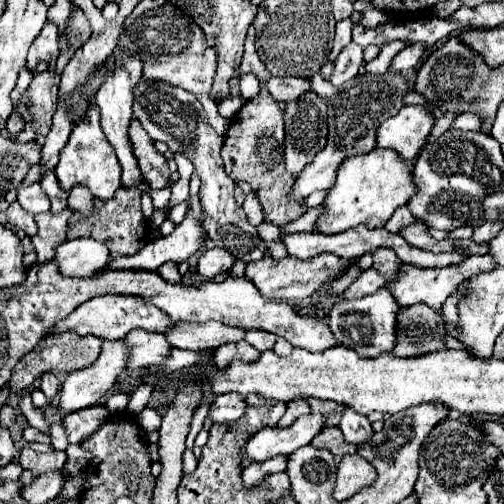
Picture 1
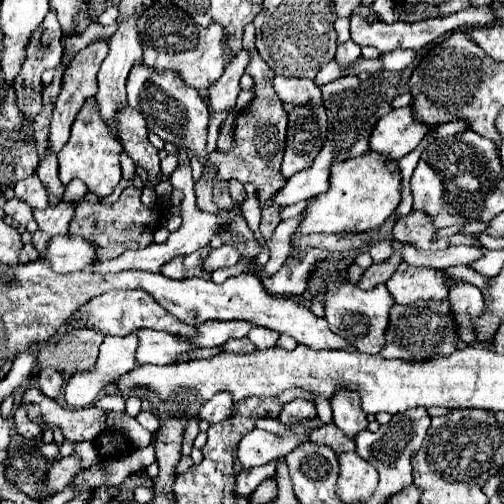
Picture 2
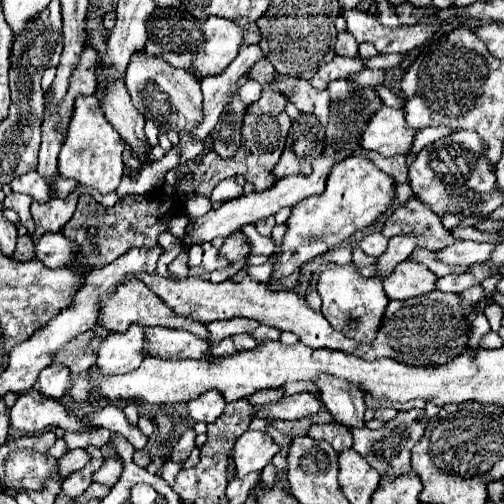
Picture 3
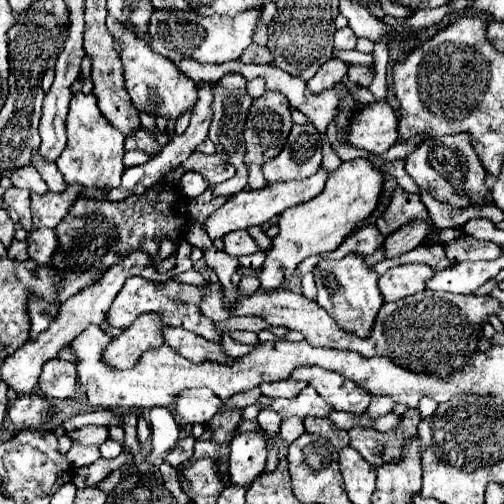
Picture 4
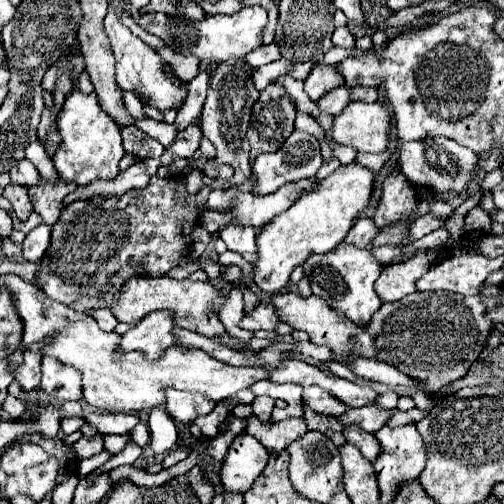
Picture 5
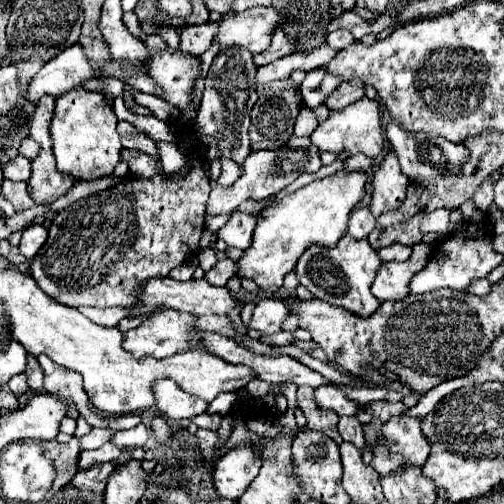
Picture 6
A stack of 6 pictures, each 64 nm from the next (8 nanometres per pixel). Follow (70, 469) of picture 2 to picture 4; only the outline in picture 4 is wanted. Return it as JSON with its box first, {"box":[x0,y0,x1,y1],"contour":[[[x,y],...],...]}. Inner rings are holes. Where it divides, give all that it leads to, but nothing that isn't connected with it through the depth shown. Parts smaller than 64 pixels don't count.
{"box":[66,444,100,468],"contour":[[[74,444],[68,450],[66,458],[68,458],[68,462],[74,468],[80,468],[80,466],[88,466],[94,460],[98,460],[100,458],[100,450],[98,450],[98,446],[80,446],[80,444]]]}

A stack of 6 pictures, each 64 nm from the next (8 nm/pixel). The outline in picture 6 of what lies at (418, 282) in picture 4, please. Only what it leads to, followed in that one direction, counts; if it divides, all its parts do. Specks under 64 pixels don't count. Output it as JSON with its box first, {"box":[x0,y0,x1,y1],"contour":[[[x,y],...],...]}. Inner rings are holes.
{"box":[372,244,432,300],"contour":[[[416,244],[412,250],[412,256],[406,262],[384,262],[380,266],[380,272],[376,274],[376,280],[372,284],[372,294],[380,300],[402,300],[410,294],[410,280],[414,274],[418,274],[430,260],[432,248],[428,244]]]}

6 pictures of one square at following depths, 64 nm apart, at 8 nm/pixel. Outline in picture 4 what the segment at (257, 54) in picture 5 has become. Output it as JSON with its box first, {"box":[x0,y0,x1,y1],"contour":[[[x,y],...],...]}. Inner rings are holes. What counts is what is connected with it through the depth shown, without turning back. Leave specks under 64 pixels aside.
{"box":[238,44,272,64],"contour":[[[250,44],[250,48],[246,48],[238,60],[242,64],[270,64],[272,62],[272,54],[266,50],[266,46]]]}

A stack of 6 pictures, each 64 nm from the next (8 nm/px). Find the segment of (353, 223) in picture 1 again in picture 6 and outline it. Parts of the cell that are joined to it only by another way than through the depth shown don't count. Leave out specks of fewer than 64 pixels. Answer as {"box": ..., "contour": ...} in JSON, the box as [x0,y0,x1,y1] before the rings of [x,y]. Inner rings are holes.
{"box":[238,170,366,292],"contour":[[[340,170],[334,176],[316,180],[270,206],[256,224],[252,248],[238,260],[240,274],[254,280],[260,290],[276,292],[282,288],[284,276],[294,270],[298,258],[312,244],[332,248],[346,234],[348,216],[366,192],[366,172]]]}

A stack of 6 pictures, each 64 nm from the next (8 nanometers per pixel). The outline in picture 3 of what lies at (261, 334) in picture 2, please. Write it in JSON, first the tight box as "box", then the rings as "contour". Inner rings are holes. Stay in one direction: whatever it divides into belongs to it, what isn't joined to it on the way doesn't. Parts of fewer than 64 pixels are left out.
{"box":[252,326,280,344],"contour":[[[258,326],[256,330],[252,330],[252,338],[262,344],[262,342],[268,342],[268,340],[278,340],[280,338],[280,330],[274,330],[274,328],[268,328],[268,326]]]}

